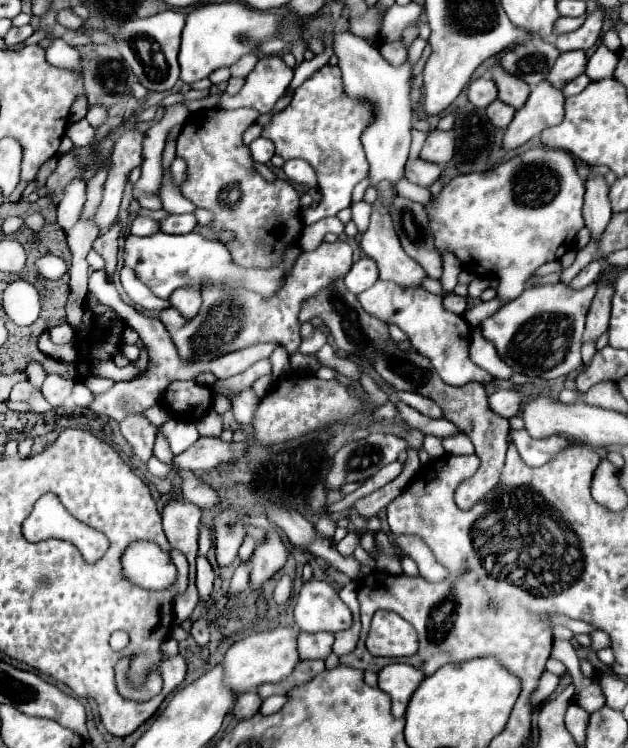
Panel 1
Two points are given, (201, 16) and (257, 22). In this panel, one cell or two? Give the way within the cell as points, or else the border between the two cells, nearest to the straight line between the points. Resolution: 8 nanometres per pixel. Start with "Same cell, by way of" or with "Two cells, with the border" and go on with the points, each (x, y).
Same cell, by way of (229, 23)

